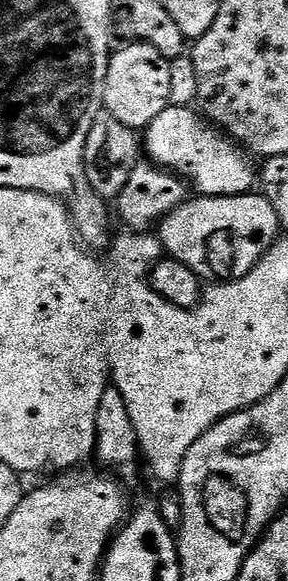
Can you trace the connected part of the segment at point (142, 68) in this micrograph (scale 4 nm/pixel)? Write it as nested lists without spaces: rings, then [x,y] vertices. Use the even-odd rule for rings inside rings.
[[[124,44],[111,55],[105,75],[103,103],[113,119],[121,119],[125,127],[136,131],[146,130],[148,125],[171,104],[169,99],[169,71],[171,63],[161,51],[148,45]],[[123,48],[123,49],[119,49]]]

